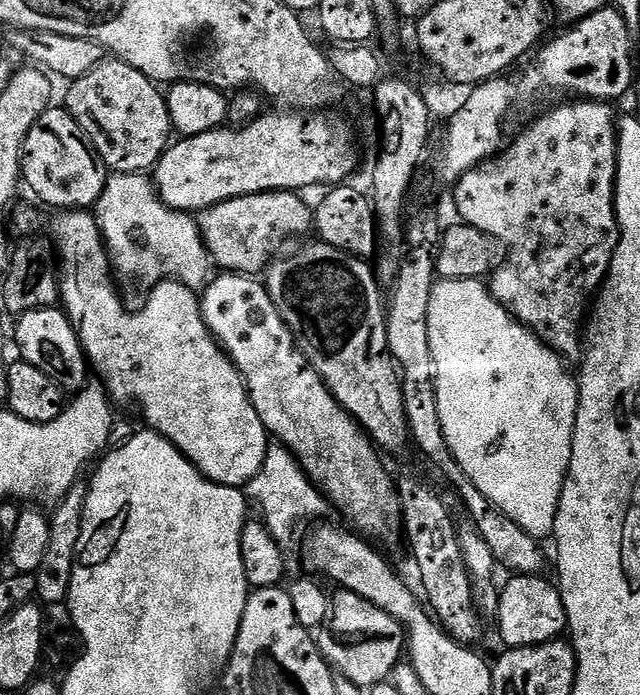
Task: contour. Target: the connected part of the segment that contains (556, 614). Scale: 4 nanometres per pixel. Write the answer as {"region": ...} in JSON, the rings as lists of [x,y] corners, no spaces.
{"region":[[[513,575],[513,579],[500,592],[500,601],[496,604],[496,628],[500,631],[500,640],[505,649],[536,648],[539,644],[548,644],[565,631],[564,607],[560,593],[552,588],[539,575]]]}

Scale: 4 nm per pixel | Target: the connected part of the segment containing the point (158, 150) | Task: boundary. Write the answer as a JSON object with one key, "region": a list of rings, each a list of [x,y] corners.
{"region":[[[104,58],[85,76],[71,81],[67,88],[68,104],[66,103],[66,110],[72,115],[72,121],[76,124],[80,135],[84,137],[93,153],[98,157],[99,163],[109,173],[134,172],[144,174],[155,169],[156,163],[164,155],[165,148],[169,147],[170,125],[165,97],[153,81],[147,80],[142,73],[134,70],[134,66],[130,66],[124,60]]]}

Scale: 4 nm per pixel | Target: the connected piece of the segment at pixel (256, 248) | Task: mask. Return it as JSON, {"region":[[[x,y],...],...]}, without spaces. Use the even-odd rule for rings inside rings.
{"region":[[[259,192],[249,196],[239,196],[206,208],[199,213],[200,228],[198,236],[213,265],[220,267],[224,274],[235,274],[252,278],[267,269],[270,258],[281,251],[287,240],[300,236],[314,224],[314,212],[311,207],[300,201],[294,192]]]}

